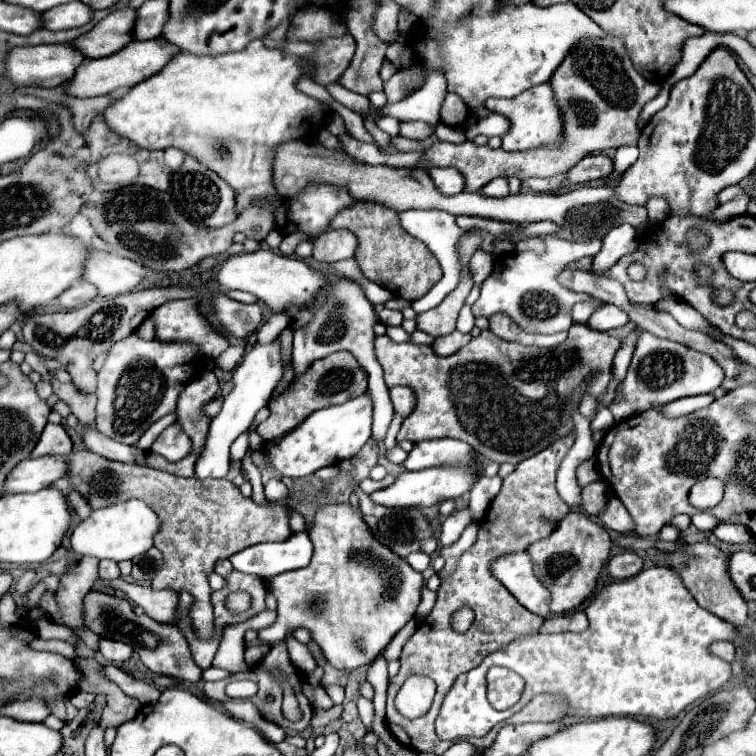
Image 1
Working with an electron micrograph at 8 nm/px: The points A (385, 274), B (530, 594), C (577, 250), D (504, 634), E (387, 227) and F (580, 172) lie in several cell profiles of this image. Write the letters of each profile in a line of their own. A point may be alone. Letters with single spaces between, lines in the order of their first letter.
A E
B
C
D
F

